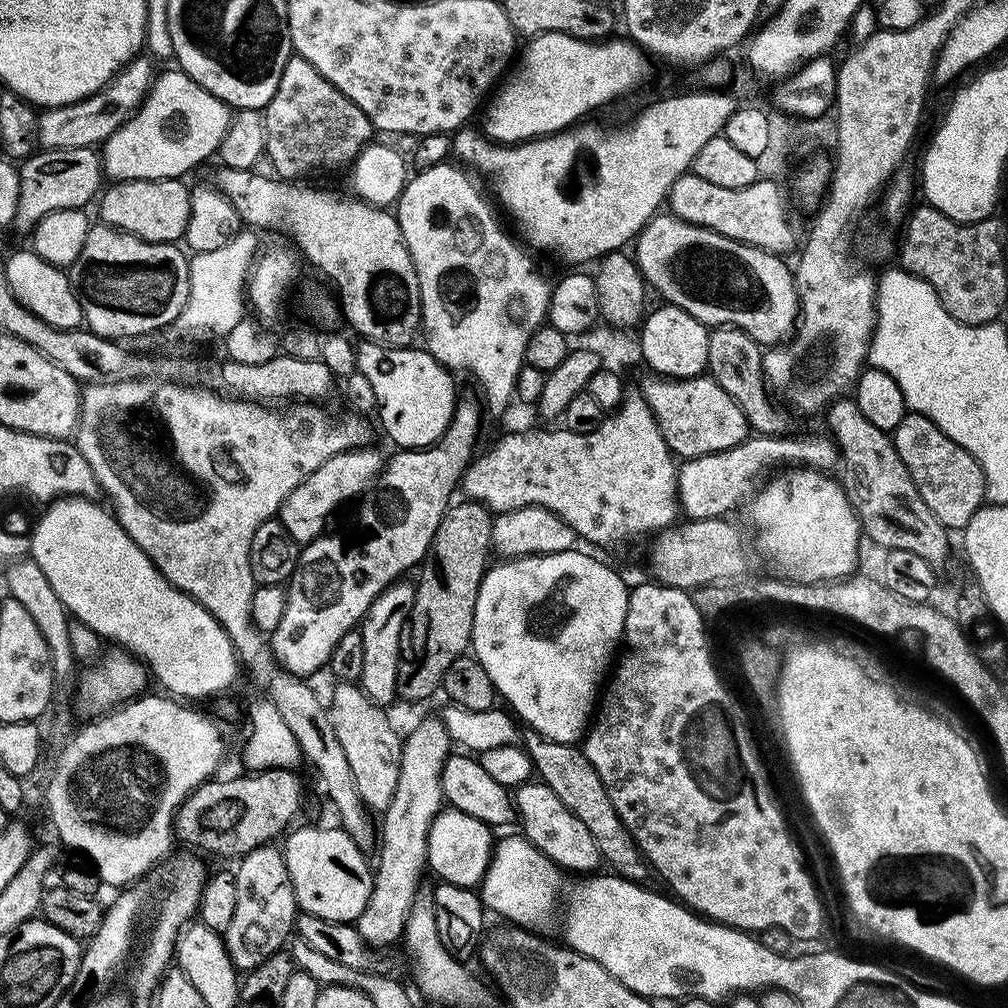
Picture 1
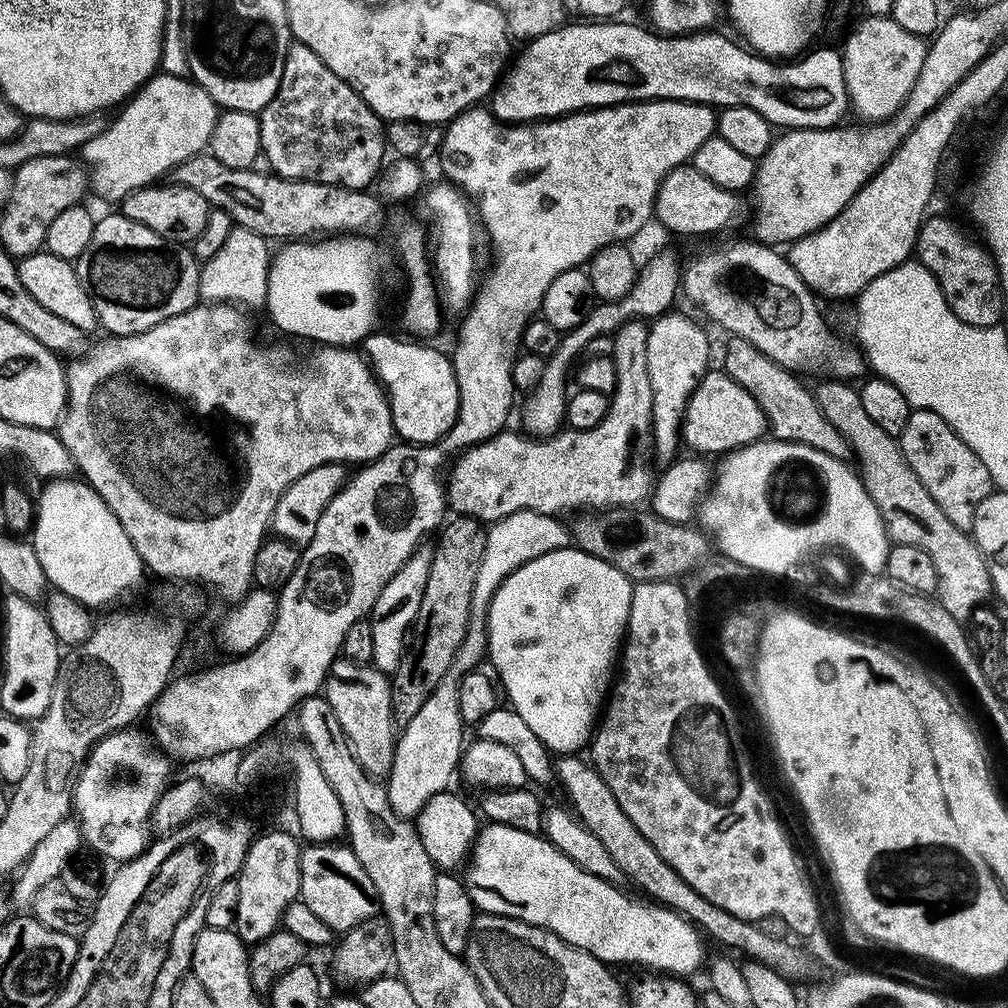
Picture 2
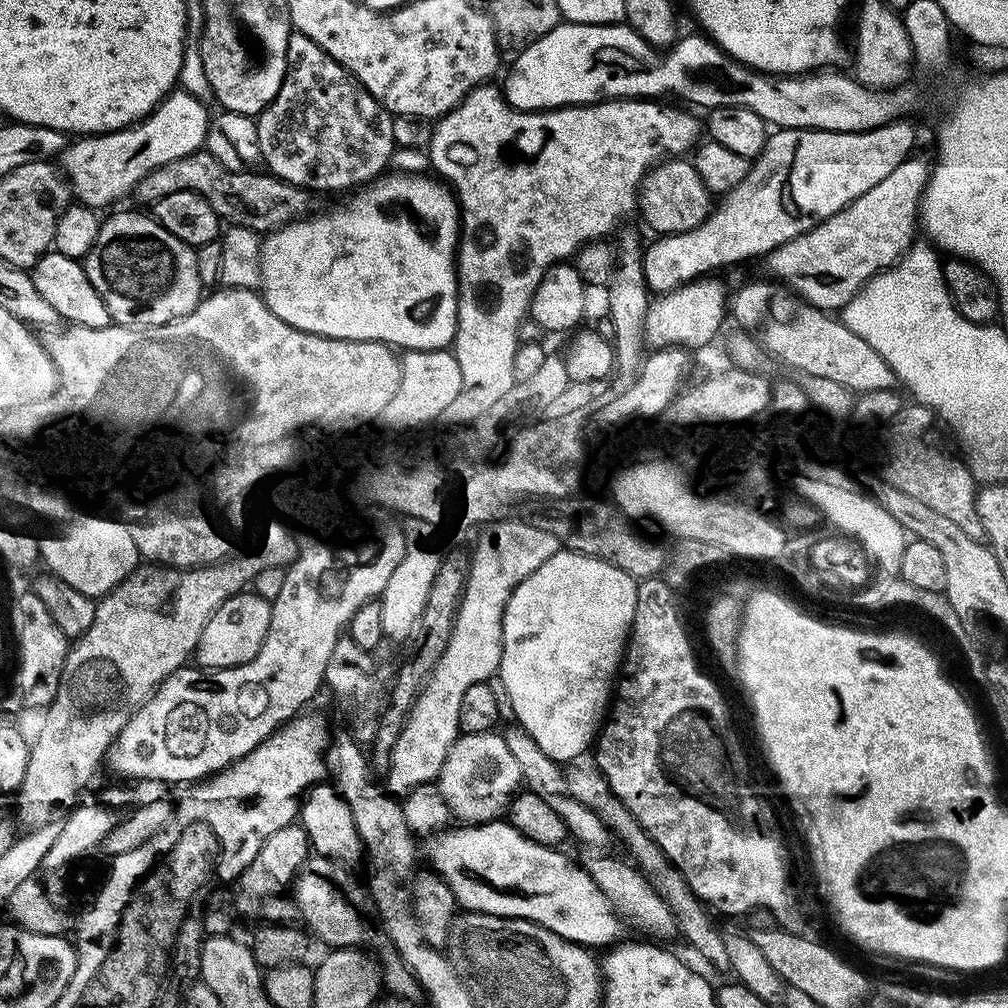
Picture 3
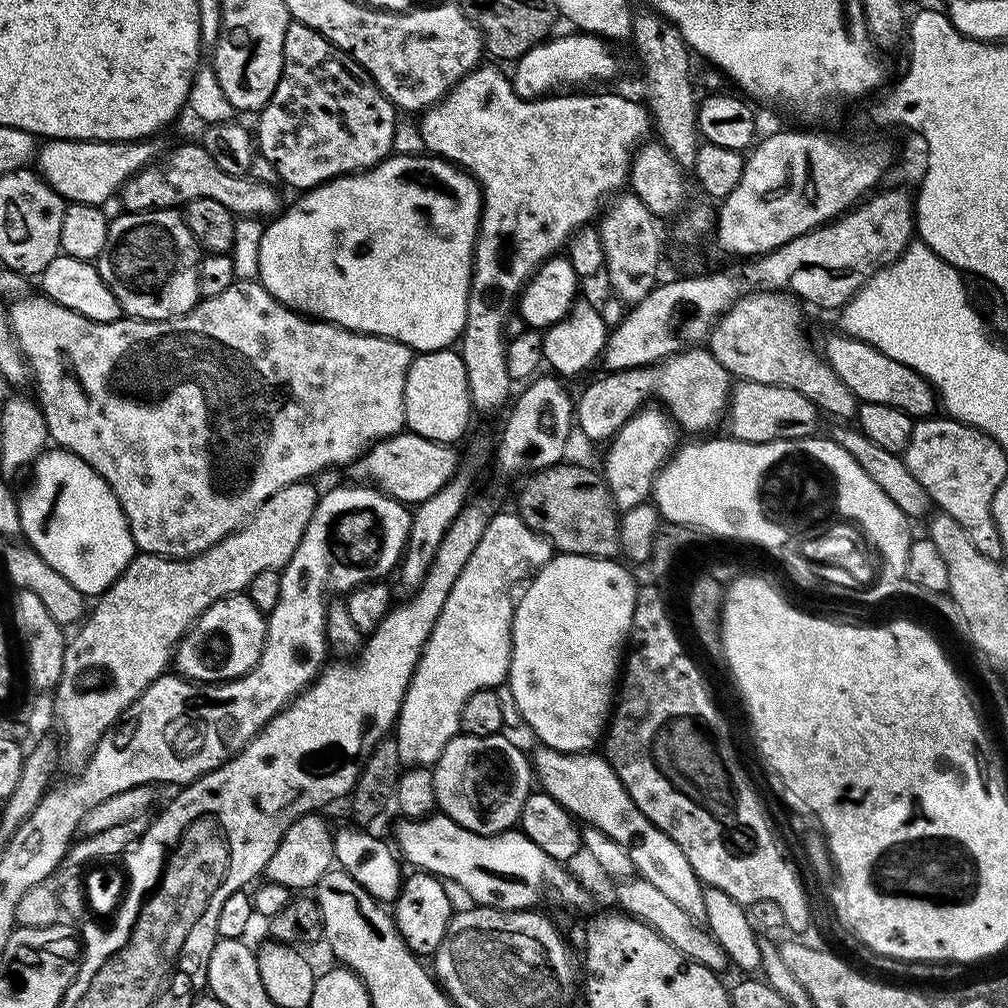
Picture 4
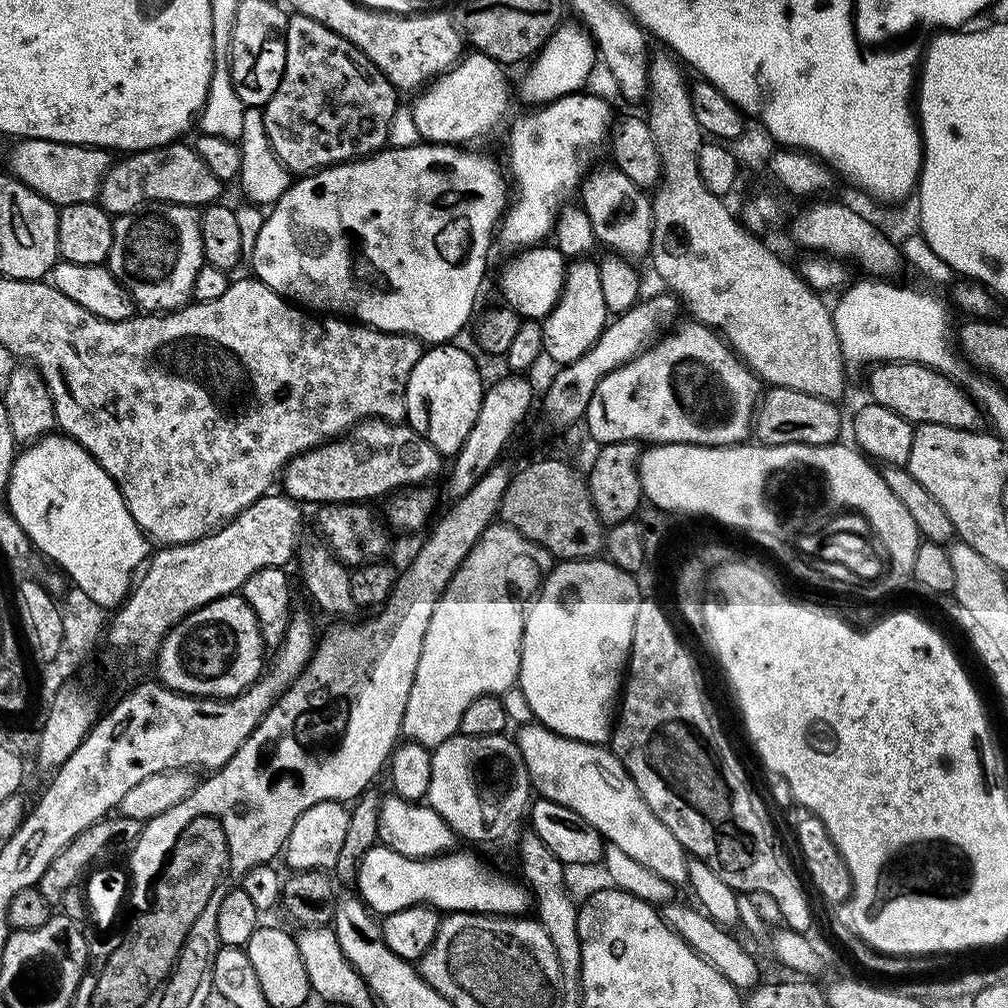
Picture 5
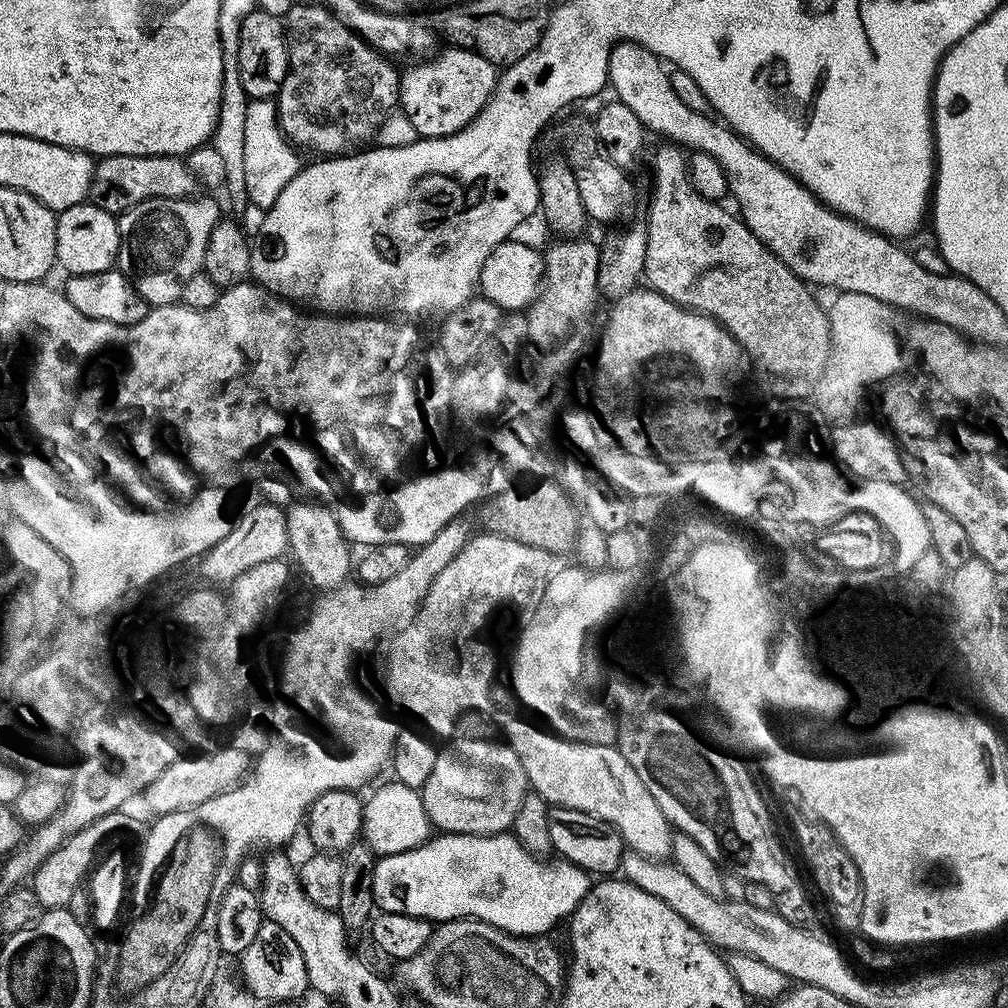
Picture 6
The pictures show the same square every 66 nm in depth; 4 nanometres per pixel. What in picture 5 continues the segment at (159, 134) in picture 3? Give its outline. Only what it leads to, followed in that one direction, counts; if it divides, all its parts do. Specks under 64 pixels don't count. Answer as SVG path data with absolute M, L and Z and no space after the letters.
M21 139L8 156L11 175L30 190L42 194L54 205L90 204L100 195L100 183L110 167L109 153L82 144L63 144L53 140Z

